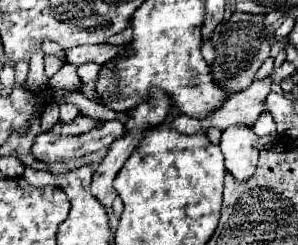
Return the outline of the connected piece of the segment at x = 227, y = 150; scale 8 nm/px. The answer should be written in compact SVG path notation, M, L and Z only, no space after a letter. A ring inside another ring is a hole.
M235 124L223 130L219 148L225 156L225 168L239 180L247 180L257 166L257 154L261 150L259 136L251 126Z

